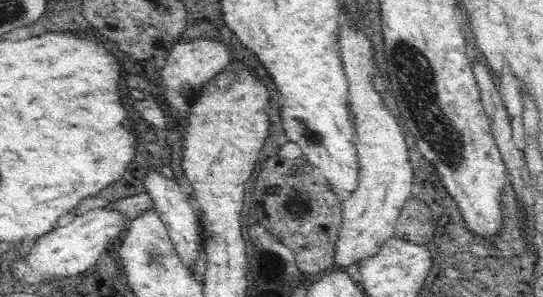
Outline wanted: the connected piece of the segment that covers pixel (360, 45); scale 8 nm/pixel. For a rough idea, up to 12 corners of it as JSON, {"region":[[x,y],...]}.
{"region":[[350,20],[339,50],[360,178],[332,265],[355,270],[394,237],[412,192],[404,132],[370,80]]}

